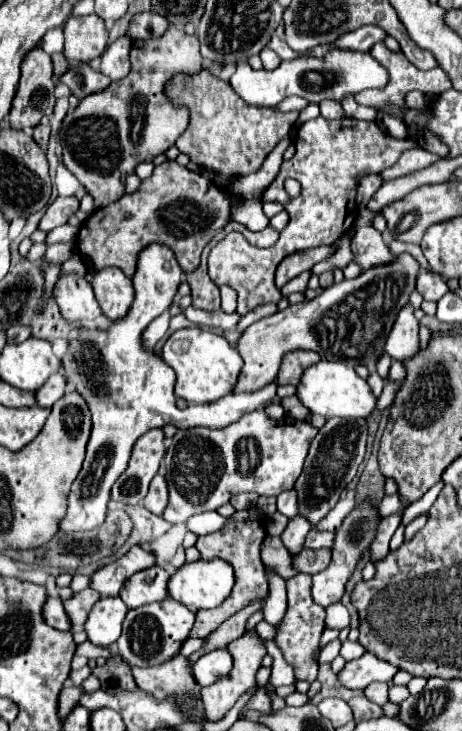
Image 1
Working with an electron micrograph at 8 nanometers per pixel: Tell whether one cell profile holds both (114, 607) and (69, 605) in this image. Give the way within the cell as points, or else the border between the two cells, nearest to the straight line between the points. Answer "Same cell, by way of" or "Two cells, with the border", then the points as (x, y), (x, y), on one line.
Two cells, with the border (84, 629), (92, 606), (101, 597)

